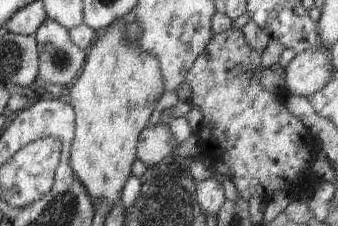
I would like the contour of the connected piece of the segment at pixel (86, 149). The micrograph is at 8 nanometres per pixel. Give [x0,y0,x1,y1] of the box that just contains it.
[66,21,166,209]

